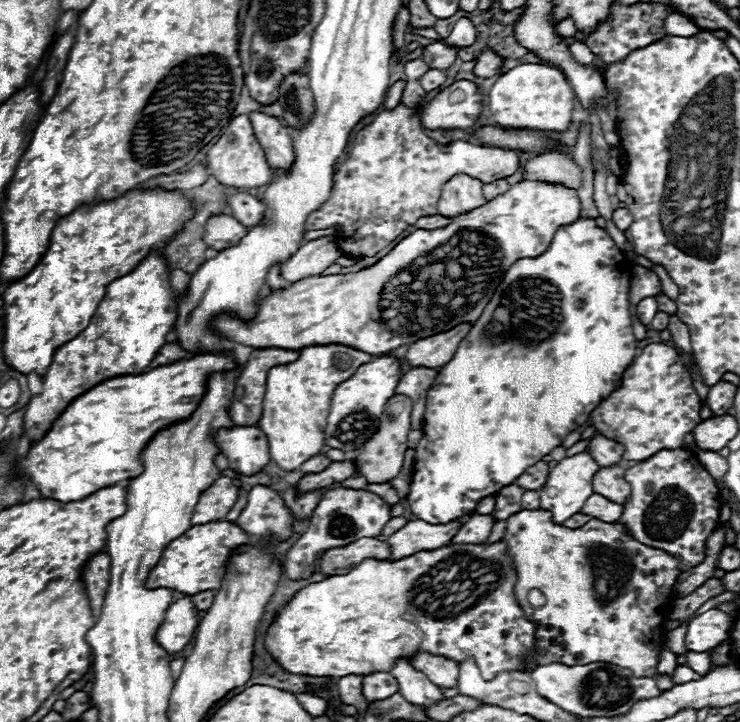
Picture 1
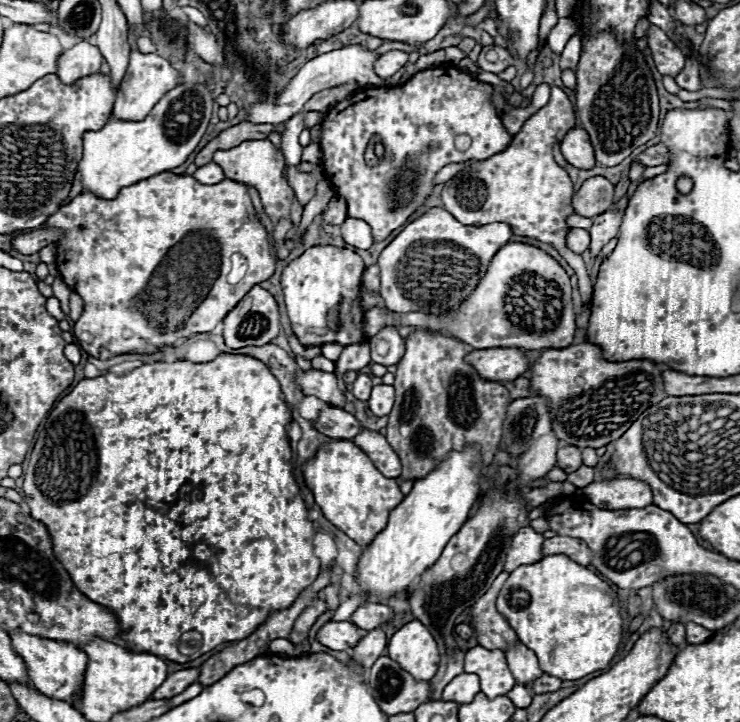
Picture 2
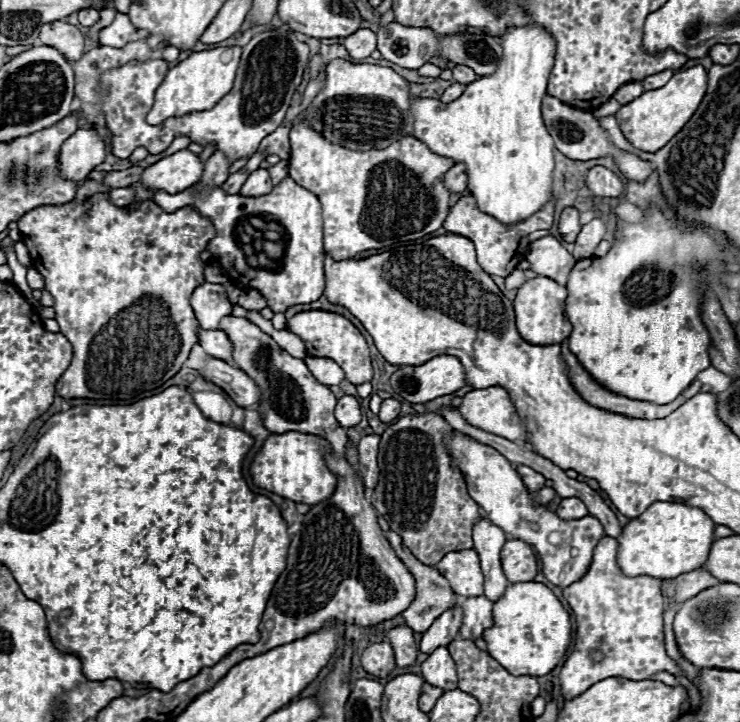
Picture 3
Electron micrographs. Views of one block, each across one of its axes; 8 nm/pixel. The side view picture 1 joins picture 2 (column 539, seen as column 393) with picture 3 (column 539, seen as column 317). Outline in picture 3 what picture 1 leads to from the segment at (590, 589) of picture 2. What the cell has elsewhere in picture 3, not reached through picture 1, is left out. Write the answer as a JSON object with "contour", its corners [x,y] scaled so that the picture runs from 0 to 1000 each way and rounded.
{"contour":[[[700,806],[689,809],[681,825],[668,834],[668,867],[657,870],[651,884],[657,886],[659,906],[689,934],[735,936],[765,906],[770,875],[770,853],[741,812],[730,806]]]}

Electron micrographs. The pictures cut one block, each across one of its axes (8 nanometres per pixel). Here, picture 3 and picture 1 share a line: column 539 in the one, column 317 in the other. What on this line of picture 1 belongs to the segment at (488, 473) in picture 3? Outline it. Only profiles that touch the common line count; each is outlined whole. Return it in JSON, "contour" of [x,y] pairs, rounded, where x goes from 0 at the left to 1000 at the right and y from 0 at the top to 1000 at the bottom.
{"contour":[[[462,673],[438,679],[422,712],[414,740],[389,762],[381,778],[384,795],[389,795],[397,803],[416,801],[427,789],[427,776],[438,762],[468,756],[470,751],[478,751],[481,745],[505,745],[514,740],[514,734],[519,731],[524,720],[527,720],[527,701],[503,681],[476,679],[476,676],[462,676]]]}

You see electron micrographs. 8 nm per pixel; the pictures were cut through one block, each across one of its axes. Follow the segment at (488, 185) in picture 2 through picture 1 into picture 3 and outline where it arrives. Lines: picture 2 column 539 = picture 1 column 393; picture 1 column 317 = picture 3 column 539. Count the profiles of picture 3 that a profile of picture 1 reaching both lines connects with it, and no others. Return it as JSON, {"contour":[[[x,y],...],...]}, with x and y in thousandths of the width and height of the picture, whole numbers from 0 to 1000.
{"contour":[[[624,271],[616,285],[608,291],[600,316],[608,324],[622,324],[627,330],[635,330],[643,341],[643,355],[646,355],[646,366],[651,368],[654,377],[665,380],[665,382],[678,382],[684,385],[703,360],[708,360],[711,355],[711,343],[714,343],[714,324],[722,319],[741,319],[746,313],[746,299],[749,299],[749,277],[743,277],[732,291],[727,291],[724,296],[719,296],[714,305],[692,310],[692,313],[681,313],[676,310],[670,302],[649,294],[643,288],[643,280],[638,271]]]}

